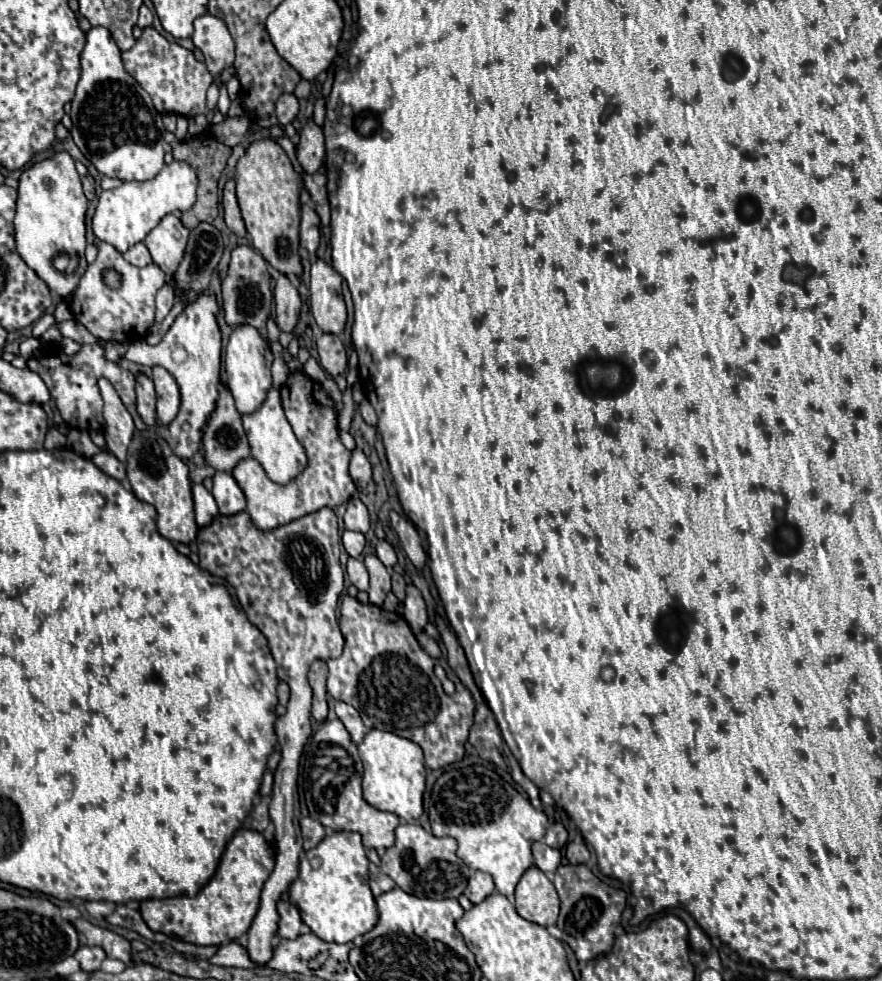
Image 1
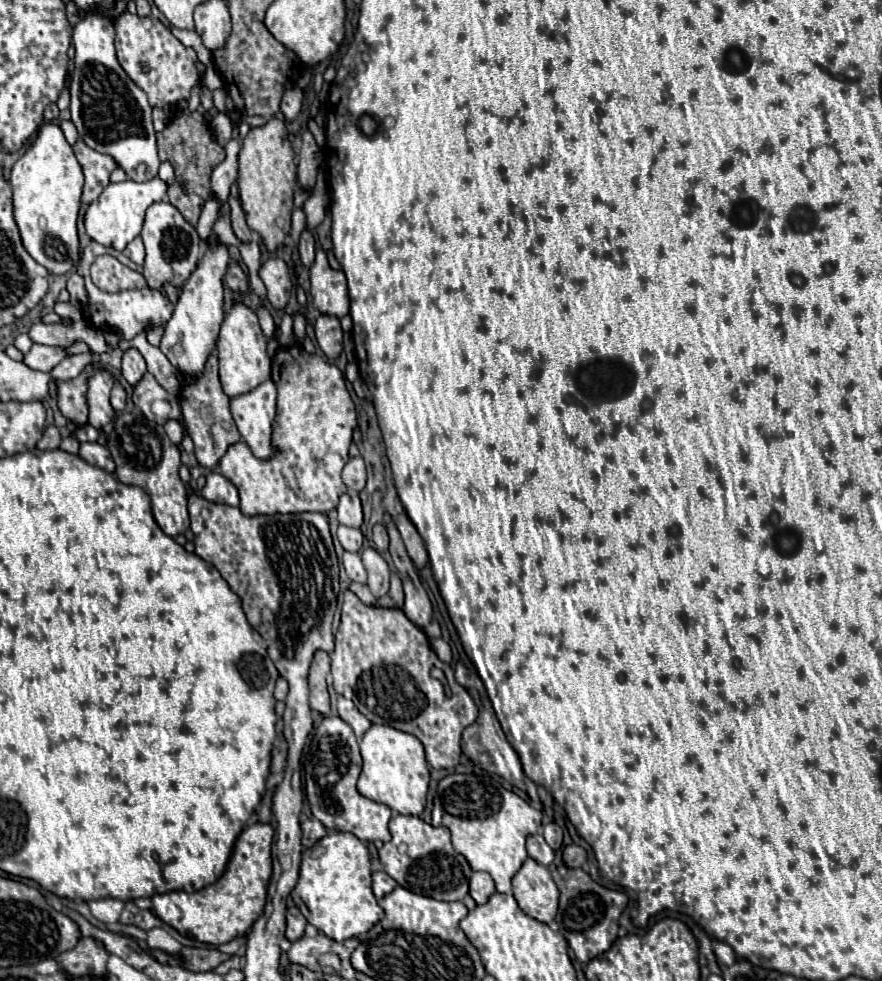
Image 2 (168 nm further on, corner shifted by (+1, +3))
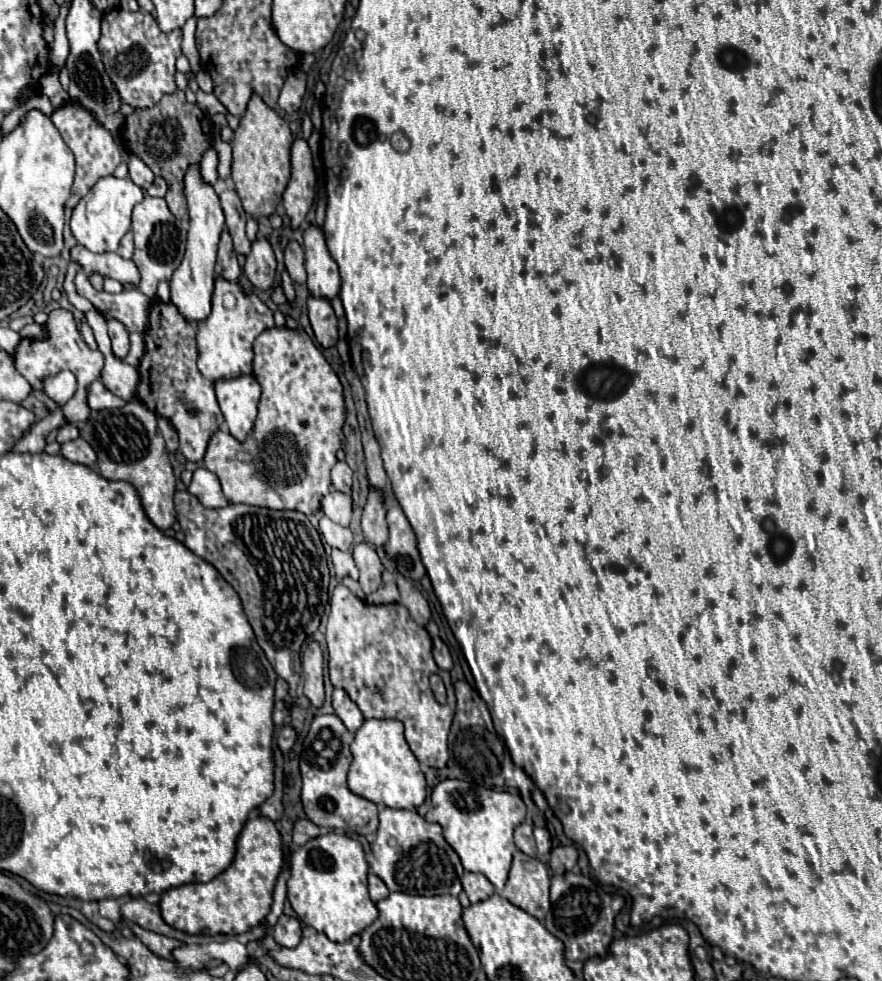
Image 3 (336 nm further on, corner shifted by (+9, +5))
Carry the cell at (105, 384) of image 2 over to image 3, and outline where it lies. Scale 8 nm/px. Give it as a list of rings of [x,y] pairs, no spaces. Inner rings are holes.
[[[54,310],[48,314],[48,322],[46,322],[46,330],[48,330],[48,338],[44,340],[28,340],[24,338],[14,354],[14,364],[18,368],[18,372],[34,386],[34,388],[42,388],[40,378],[42,376],[56,376],[60,370],[70,370],[76,380],[78,380],[78,390],[76,394],[66,402],[64,406],[64,418],[66,422],[86,422],[86,418],[90,418],[90,406],[86,402],[86,390],[90,386],[90,382],[96,382],[102,376],[102,366],[104,366],[104,356],[100,350],[90,350],[86,346],[86,342],[82,340],[80,332],[74,326],[72,314],[66,310]]]

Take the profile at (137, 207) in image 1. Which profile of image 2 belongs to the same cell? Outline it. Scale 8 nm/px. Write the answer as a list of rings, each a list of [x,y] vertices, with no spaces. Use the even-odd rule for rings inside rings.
[[[154,178],[148,182],[126,180],[126,182],[118,182],[118,184],[108,184],[104,188],[102,196],[94,204],[90,204],[84,214],[86,234],[102,246],[112,246],[116,250],[124,250],[126,244],[132,242],[140,234],[146,208],[154,202],[162,202],[166,198],[166,192],[168,192],[168,184],[164,184],[160,178]]]

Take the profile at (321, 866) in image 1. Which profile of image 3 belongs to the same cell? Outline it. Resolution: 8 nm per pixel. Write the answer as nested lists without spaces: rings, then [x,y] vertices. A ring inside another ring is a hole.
[[[336,832],[312,838],[294,850],[290,872],[288,900],[298,920],[326,934],[332,942],[346,942],[378,918],[378,908],[368,896],[368,864],[358,840]]]

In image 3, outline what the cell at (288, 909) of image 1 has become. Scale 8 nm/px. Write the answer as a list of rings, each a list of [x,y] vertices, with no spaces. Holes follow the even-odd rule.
[[[282,914],[278,924],[274,926],[274,932],[272,932],[274,940],[280,944],[280,946],[286,946],[286,948],[294,948],[300,938],[302,938],[301,922],[298,922],[296,918],[292,916],[286,916]]]

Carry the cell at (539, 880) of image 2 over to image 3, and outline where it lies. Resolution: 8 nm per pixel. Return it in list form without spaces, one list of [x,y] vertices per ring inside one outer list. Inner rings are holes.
[[[516,850],[502,896],[542,922],[546,910],[550,910],[548,888],[550,888],[548,868],[536,858],[530,858]]]

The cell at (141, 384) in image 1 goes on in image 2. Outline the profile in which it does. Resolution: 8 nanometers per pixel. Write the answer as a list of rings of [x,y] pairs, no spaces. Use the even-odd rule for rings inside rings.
[[[136,348],[124,350],[124,356],[122,356],[122,374],[124,374],[124,378],[130,384],[136,384],[142,378],[144,372],[146,372],[146,362],[144,362],[142,354]]]

